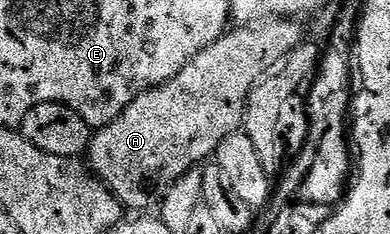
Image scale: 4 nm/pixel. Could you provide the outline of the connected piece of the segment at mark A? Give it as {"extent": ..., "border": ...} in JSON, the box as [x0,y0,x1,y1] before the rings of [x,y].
{"extent":[88,17,304,209],"border":[[[270,17],[254,25],[236,26],[234,30],[224,32],[220,39],[202,50],[173,78],[140,93],[111,124],[105,124],[91,135],[88,149],[90,171],[127,209],[150,208],[153,204],[155,207],[179,178],[209,161],[221,142],[241,129],[246,103],[255,85],[303,43],[304,36],[298,23],[292,18]]]}

